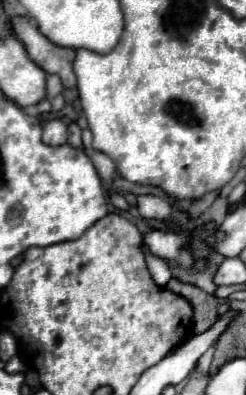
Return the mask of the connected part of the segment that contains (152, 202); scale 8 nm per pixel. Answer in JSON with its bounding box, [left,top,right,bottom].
[138,194,172,220]

